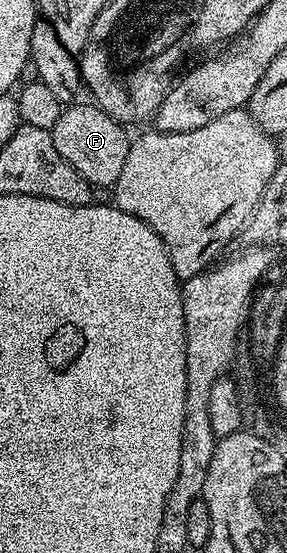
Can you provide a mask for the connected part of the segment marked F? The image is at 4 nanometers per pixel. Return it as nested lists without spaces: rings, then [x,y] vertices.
[[[73,102],[61,111],[58,122],[51,128],[54,147],[58,154],[82,174],[85,182],[95,187],[112,188],[118,182],[118,174],[122,174],[122,166],[126,162],[126,154],[130,136],[124,133],[125,125],[116,120],[94,102],[80,104]]]

